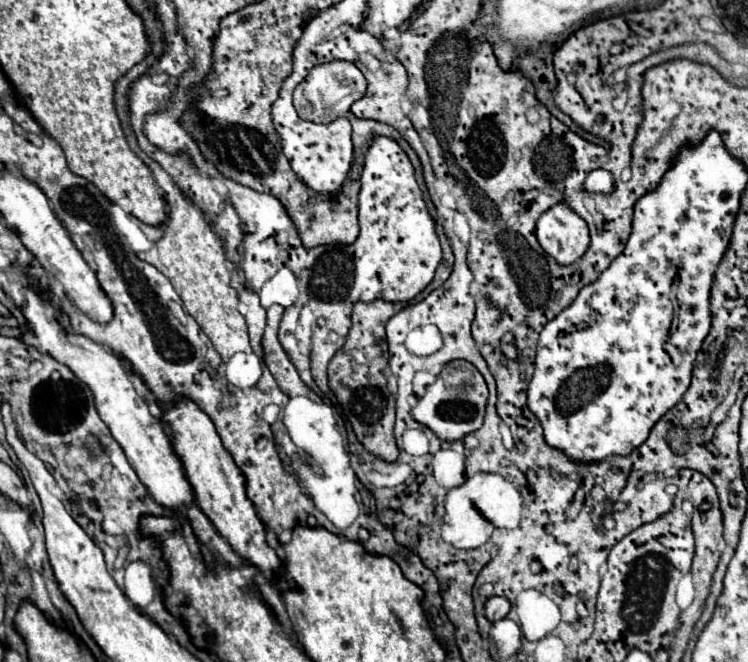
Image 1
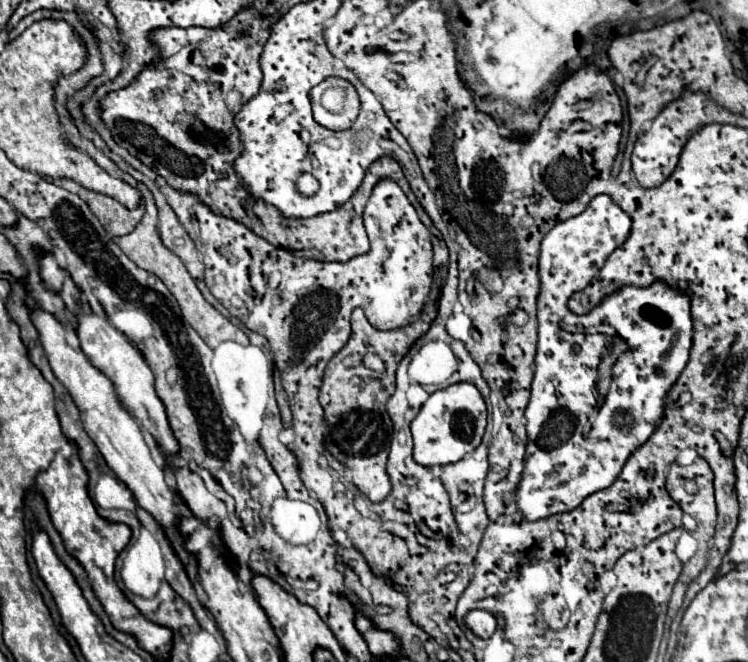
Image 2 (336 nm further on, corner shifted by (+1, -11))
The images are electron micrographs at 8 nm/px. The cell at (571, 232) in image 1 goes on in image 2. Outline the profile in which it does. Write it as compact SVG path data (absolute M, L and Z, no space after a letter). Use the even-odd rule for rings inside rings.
M597 195L589 207L555 225L541 241L539 253L539 279L541 291L537 297L537 321L539 321L539 345L535 355L535 379L531 389L531 399L525 409L527 419L527 451L525 467L521 481L515 489L515 503L519 513L527 521L545 519L555 513L573 511L581 505L585 497L609 487L621 473L627 457L643 445L663 417L665 395L669 387L677 381L683 367L687 365L691 349L691 315L689 315L689 297L681 295L679 289L673 289L661 281L651 287L623 287L621 291L609 295L599 307L587 315L575 315L569 311L567 301L573 293L581 291L599 269L603 267L609 253L625 243L631 231L631 217L613 203L607 195ZM613 333L621 337L627 349L619 355L611 369L611 383L607 393L601 397L597 393L597 367L603 359Z

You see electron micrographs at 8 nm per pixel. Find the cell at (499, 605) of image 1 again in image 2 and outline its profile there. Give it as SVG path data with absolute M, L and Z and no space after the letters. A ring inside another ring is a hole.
M481 609L469 611L469 615L465 615L465 625L481 639L489 639L497 629L495 617L489 611L481 611Z

